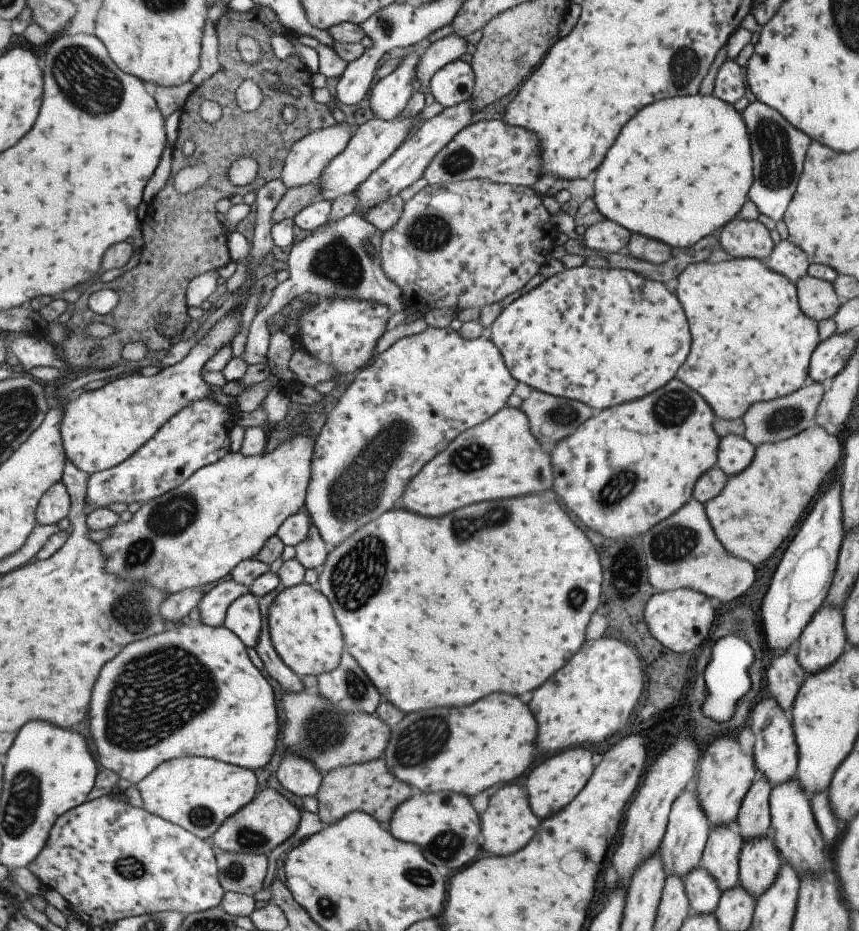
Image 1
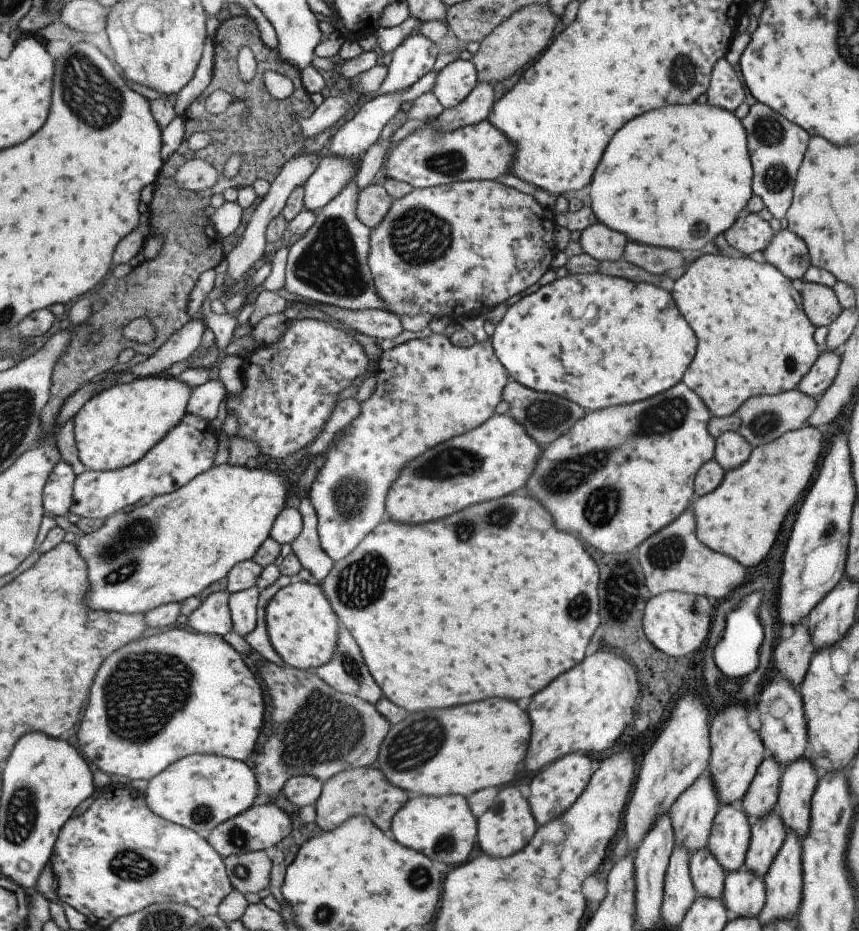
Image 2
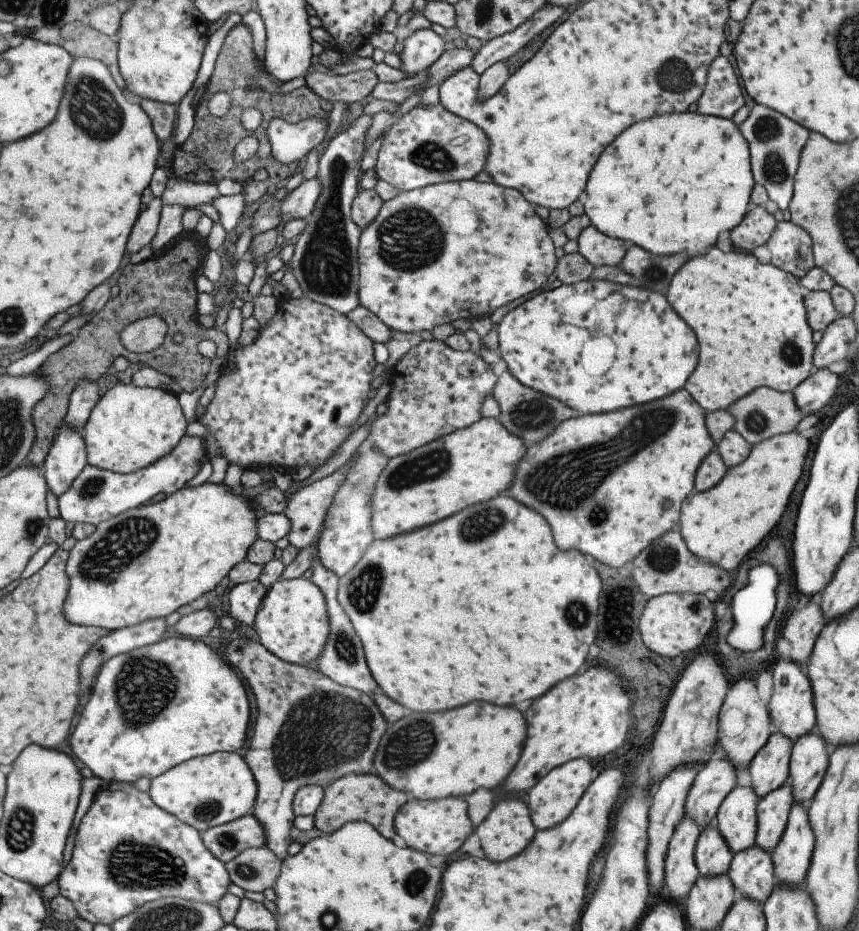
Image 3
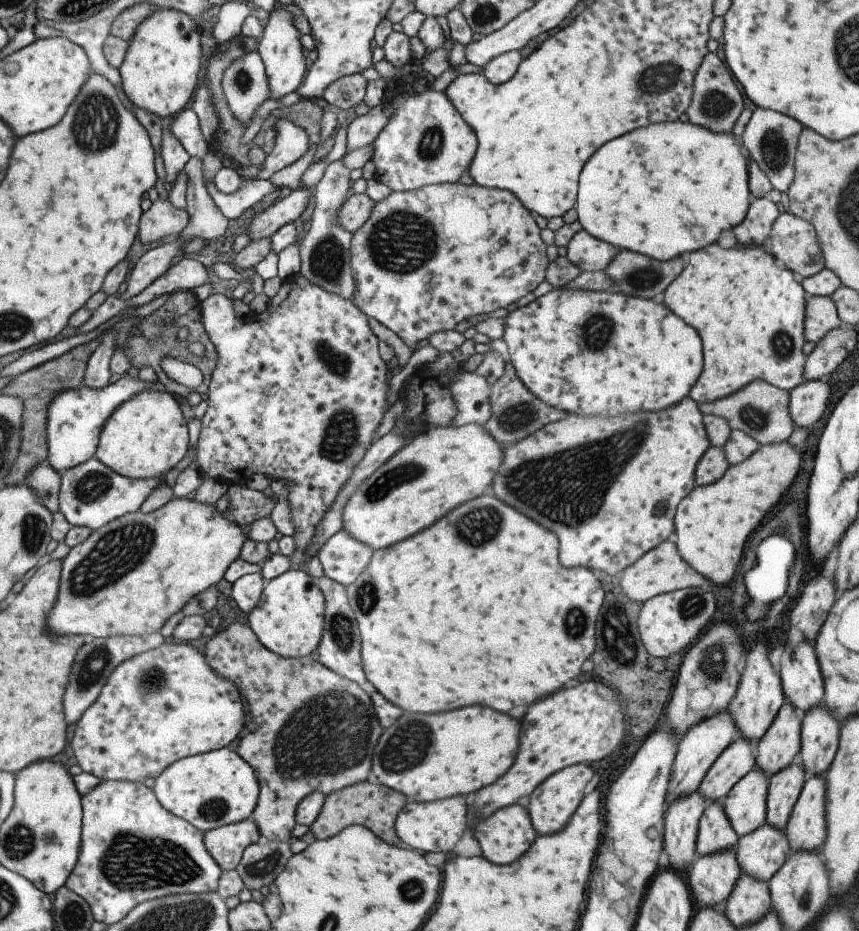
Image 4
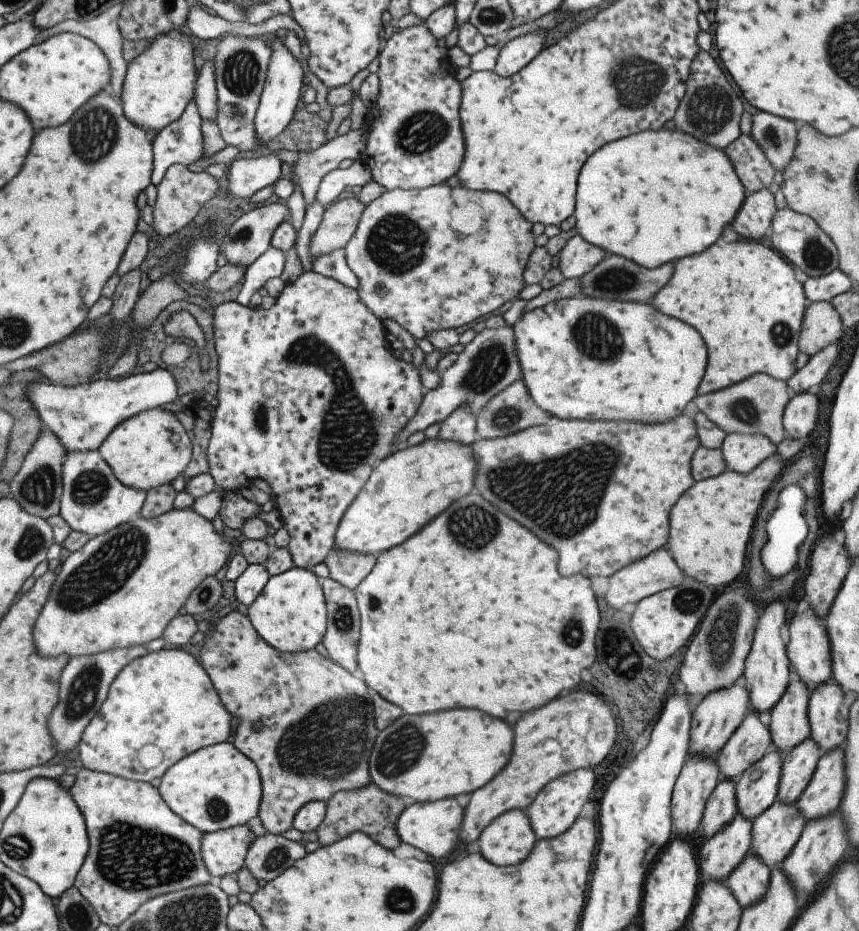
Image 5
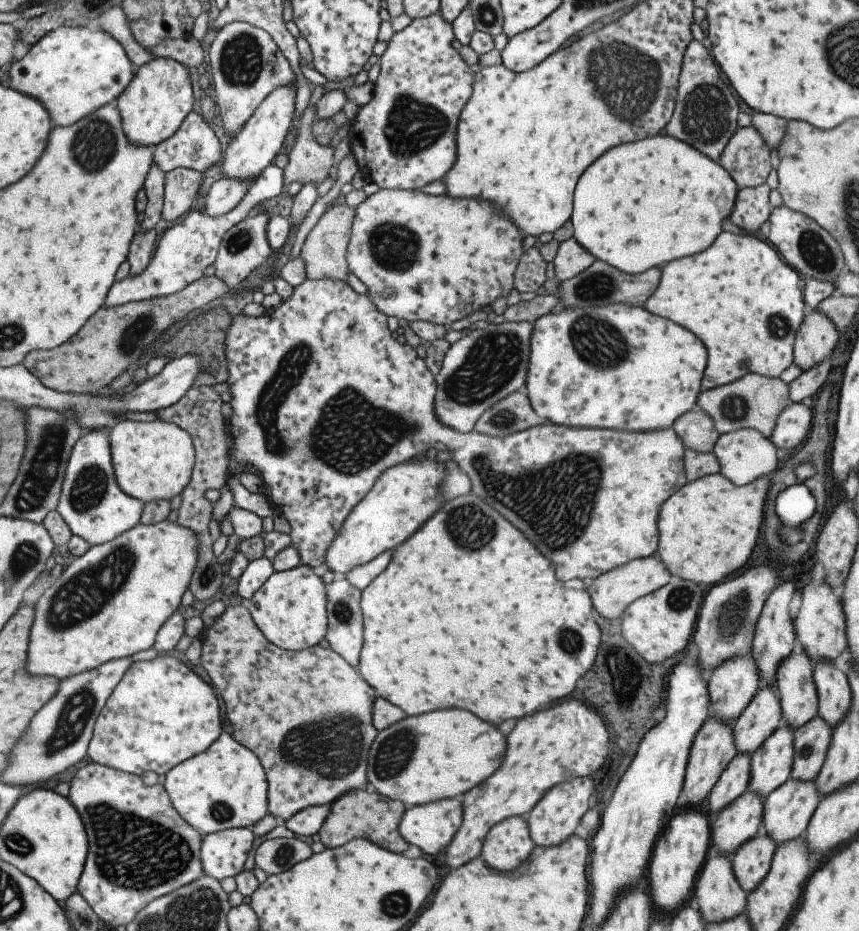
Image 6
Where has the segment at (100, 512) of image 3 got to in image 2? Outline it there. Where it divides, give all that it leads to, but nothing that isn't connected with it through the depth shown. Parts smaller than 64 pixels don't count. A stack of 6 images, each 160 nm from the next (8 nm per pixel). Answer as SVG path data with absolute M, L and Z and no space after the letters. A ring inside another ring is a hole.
M186 412L177 426L167 431L158 443L134 463L110 471L85 469L79 473L72 484L68 514L75 514L83 519L105 520L106 516L125 506L169 494L187 484L194 476L211 468L215 450L217 433L210 422Z

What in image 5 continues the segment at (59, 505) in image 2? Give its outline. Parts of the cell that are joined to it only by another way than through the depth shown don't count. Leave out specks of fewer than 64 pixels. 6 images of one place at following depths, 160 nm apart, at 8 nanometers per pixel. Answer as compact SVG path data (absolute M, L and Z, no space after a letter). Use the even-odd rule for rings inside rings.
M161 368L144 374L135 373L114 381L91 380L71 388L35 382L29 384L25 390L25 398L37 412L43 427L55 432L65 453L98 450L117 424L139 412L163 407L177 396L175 376Z

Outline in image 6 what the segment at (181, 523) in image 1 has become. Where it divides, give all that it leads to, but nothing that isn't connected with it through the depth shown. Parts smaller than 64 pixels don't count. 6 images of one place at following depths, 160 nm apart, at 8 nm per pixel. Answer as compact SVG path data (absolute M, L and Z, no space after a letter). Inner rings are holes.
M165 519L164 521L150 525L144 525L139 522L134 527L122 532L121 535L117 535L114 539L106 543L89 545L89 548L81 556L75 557L65 570L62 570L60 574L61 578L58 577L52 580L49 588L44 590L34 604L34 617L30 624L30 631L28 632L28 649L26 652L27 672L37 676L52 676L60 681L61 679L66 679L68 676L90 671L92 668L98 667L98 664L105 663L106 660L129 657L131 654L139 652L139 650L145 650L152 646L159 627L167 620L168 616L171 616L177 610L181 596L183 596L183 592L188 588L198 555L196 541L197 537L190 528L181 526L176 522L168 522Z

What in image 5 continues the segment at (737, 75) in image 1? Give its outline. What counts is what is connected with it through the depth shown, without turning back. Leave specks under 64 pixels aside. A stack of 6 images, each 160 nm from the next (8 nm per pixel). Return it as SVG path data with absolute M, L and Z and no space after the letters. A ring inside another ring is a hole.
M699 50L689 64L685 94L672 117L675 130L703 144L709 144L711 148L721 150L740 136L738 124L742 114L741 110L743 110L741 100L735 94L733 86L727 82L725 74L719 70L717 62L709 56L707 51Z

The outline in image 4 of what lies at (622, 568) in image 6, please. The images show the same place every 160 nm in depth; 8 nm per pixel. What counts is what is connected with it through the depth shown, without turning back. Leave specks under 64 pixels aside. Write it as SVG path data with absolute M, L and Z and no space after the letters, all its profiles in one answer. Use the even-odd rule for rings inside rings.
M665 539L661 544L649 549L645 554L642 554L633 564L624 568L620 574L619 586L621 594L628 599L634 600L636 603L644 603L648 598L655 595L662 595L668 592L673 592L679 589L688 589L689 587L701 587L707 585L713 587L711 582L703 575L700 575L695 569L691 568L680 556L675 546L673 539Z

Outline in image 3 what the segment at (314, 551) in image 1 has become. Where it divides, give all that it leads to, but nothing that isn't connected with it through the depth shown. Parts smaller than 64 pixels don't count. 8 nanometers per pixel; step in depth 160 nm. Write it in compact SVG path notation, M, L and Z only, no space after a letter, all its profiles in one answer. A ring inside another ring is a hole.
M353 456L331 475L304 486L297 492L290 492L283 510L290 522L290 529L286 534L289 545L300 550L316 542L327 507L344 479L352 458ZM316 554L312 556L312 563L309 569L311 570L310 581L323 593L329 625L326 643L323 645L317 660L315 660L316 669L341 686L351 687L363 694L373 692L377 688L377 683L372 679L366 665L362 644L359 637L355 634L350 620L337 602L338 576L323 566Z

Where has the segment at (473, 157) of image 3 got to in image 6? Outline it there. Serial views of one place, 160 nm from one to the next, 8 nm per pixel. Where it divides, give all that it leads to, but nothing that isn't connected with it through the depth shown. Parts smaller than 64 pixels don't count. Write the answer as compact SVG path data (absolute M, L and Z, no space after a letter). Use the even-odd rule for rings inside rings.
M437 12L425 18L411 19L411 22L402 30L394 32L377 61L380 69L375 82L372 84L371 100L367 104L360 106L354 120L350 122L346 136L348 137L350 151L356 160L358 170L363 174L366 181L374 182L379 189L407 189L410 191L422 189L430 182L441 180L455 162L456 124L458 123L459 113L471 94L474 72L462 61L459 53L450 45L451 40L454 38L450 24L444 21L443 17Z

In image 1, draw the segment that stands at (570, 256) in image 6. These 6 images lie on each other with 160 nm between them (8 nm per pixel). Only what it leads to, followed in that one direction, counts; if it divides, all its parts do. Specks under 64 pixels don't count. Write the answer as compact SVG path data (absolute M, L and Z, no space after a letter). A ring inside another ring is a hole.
M604 218L589 225L583 236L583 242L587 248L616 253L625 251L631 232L620 224Z

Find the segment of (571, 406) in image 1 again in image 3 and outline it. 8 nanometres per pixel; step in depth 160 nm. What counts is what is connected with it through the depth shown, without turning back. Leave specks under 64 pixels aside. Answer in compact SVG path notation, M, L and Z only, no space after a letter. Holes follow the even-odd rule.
M503 365L499 366L497 372L497 380L491 394L497 401L500 410L496 419L507 432L517 435L527 447L542 441L564 420L580 415L576 410L565 406L562 402L521 384L515 380L514 376L511 376L511 373Z

